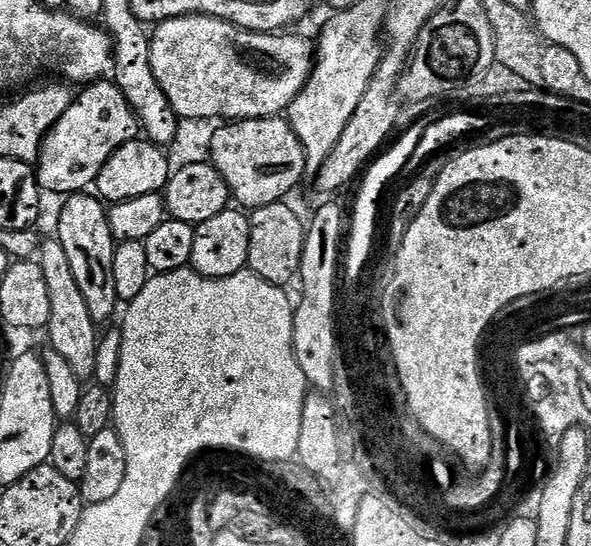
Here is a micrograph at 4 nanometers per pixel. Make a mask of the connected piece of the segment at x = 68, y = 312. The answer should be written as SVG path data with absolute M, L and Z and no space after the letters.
M45 237L38 251L38 261L42 280L46 284L48 297L48 334L47 345L70 366L74 376L80 380L91 379L96 363L96 344L98 341L97 323L90 316L86 302L82 300L82 292L78 292L78 284L74 281L74 272L70 272L70 260L66 257L66 248L62 248L59 238Z

